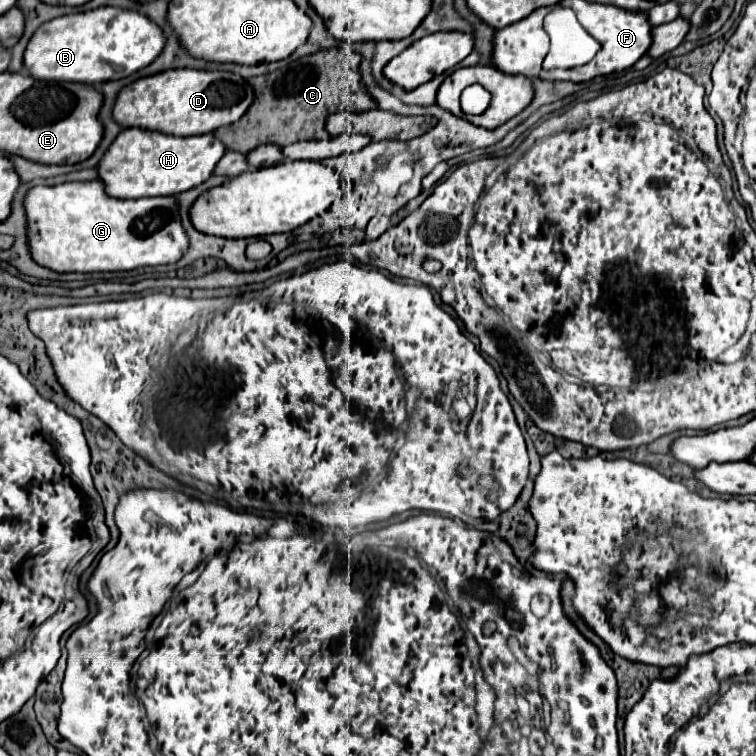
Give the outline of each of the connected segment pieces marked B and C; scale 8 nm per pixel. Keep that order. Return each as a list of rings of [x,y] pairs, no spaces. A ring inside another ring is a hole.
[[[102,6],[66,14],[42,24],[24,52],[26,70],[38,80],[80,82],[98,86],[106,80],[126,78],[148,66],[164,48],[162,30],[144,14],[124,8]]]
[[[330,48],[292,62],[288,70],[276,70],[264,76],[248,78],[248,84],[256,94],[254,104],[246,110],[242,120],[236,120],[230,126],[222,126],[212,134],[222,140],[226,150],[234,152],[250,152],[262,144],[288,146],[300,140],[326,138],[326,116],[342,110],[362,112],[376,108],[374,100],[368,96],[360,82],[358,62],[360,58],[354,52]]]

